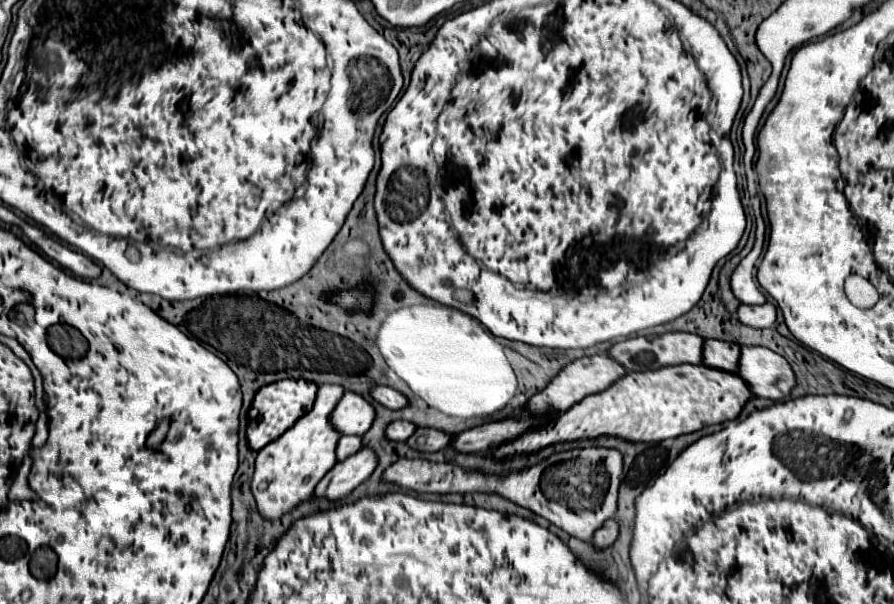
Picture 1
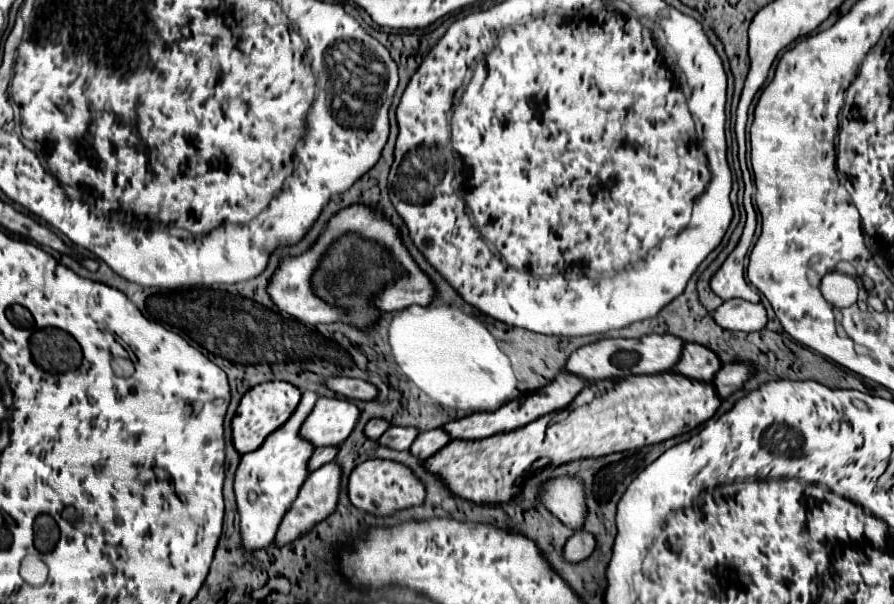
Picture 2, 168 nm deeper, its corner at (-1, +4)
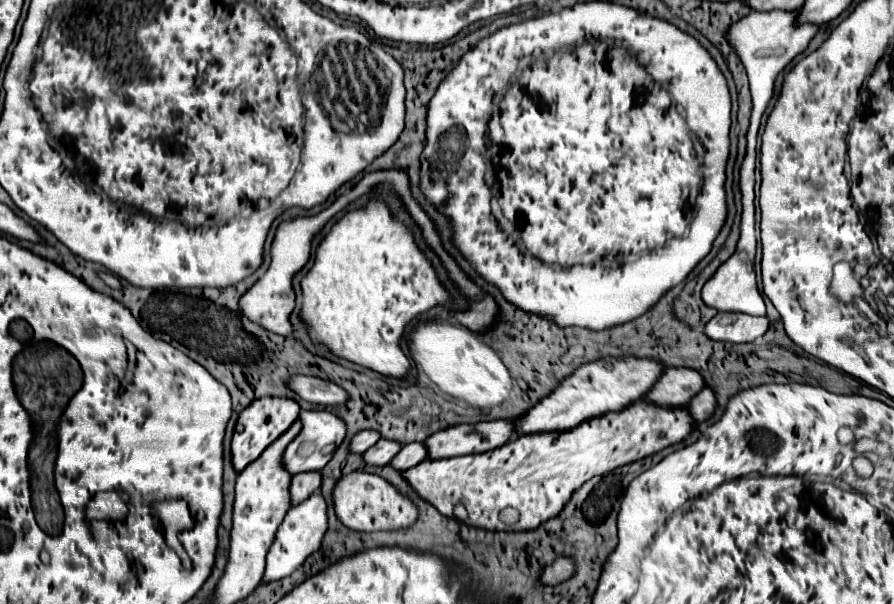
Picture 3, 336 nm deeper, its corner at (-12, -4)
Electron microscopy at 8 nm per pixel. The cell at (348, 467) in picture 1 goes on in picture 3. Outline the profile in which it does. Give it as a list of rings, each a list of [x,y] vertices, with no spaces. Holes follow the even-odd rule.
[[[314,492],[308,500],[292,506],[284,518],[284,522],[278,528],[276,540],[266,556],[266,572],[264,572],[264,582],[272,580],[282,580],[290,576],[298,566],[304,564],[304,560],[316,552],[322,544],[324,534],[328,532],[328,512],[326,512],[326,500],[320,492]]]

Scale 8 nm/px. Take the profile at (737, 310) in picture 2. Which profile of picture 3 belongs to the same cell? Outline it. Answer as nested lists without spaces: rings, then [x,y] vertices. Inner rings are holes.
[[[718,312],[708,324],[706,334],[712,340],[722,342],[754,342],[764,336],[768,330],[768,318],[766,316],[748,316],[738,312]]]

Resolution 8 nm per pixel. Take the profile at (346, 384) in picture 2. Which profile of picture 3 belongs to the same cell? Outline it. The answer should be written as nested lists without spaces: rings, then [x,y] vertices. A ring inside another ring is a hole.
[[[292,376],[290,388],[298,396],[302,396],[304,400],[308,400],[312,404],[340,406],[340,404],[346,404],[350,400],[350,394],[342,386],[338,386],[330,380],[312,378],[312,376]]]

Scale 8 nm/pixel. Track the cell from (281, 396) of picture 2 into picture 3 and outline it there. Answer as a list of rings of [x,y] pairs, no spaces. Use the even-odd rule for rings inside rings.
[[[258,398],[254,400],[238,418],[238,422],[244,426],[242,432],[236,432],[232,438],[232,462],[236,472],[244,470],[246,464],[254,462],[278,436],[282,436],[298,418],[300,406],[296,400],[290,398]]]

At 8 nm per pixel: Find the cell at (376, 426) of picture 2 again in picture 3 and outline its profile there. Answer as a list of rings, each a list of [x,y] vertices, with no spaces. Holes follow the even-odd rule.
[[[362,430],[362,432],[358,432],[358,434],[352,438],[350,450],[352,450],[352,452],[358,452],[358,454],[364,454],[364,452],[366,452],[368,448],[372,448],[380,438],[382,438],[382,436],[380,436],[380,432],[376,432],[376,430]]]

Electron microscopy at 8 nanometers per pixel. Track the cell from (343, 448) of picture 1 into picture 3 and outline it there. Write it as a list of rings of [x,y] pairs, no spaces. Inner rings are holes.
[[[302,472],[296,474],[292,478],[292,486],[290,486],[290,494],[292,494],[292,504],[300,504],[304,502],[310,494],[314,494],[316,490],[320,490],[322,484],[322,474],[316,472]]]

